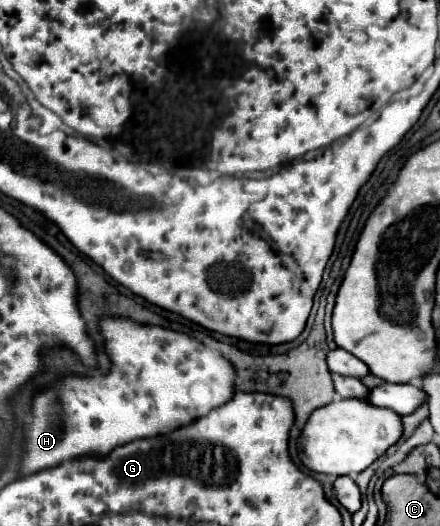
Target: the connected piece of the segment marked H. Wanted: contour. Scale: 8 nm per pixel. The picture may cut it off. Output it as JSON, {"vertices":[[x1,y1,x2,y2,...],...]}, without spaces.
{"vertices":[[102,318,102,336,112,370,102,368,94,376,68,376,52,388,40,392,32,400,30,422,26,426,26,454,22,460,22,476,40,472,78,456,106,456,116,446,136,438,166,434,184,426,234,396,234,368,218,352,206,348,196,338,160,326,136,324,124,318]]}

